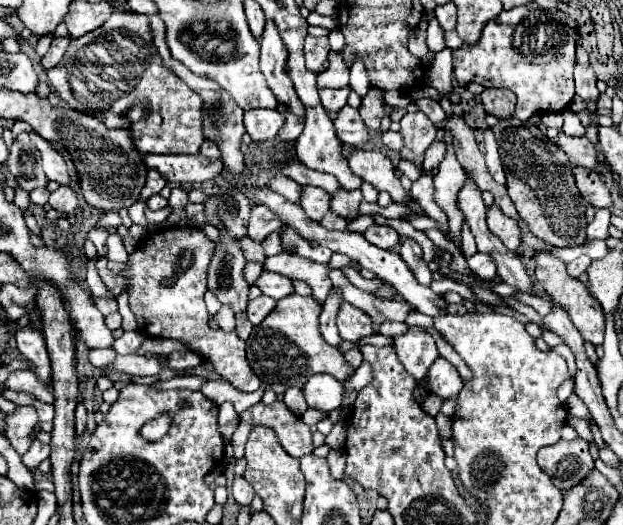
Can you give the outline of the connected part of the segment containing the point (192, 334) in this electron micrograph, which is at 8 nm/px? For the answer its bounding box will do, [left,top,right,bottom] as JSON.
[97,227,261,391]

